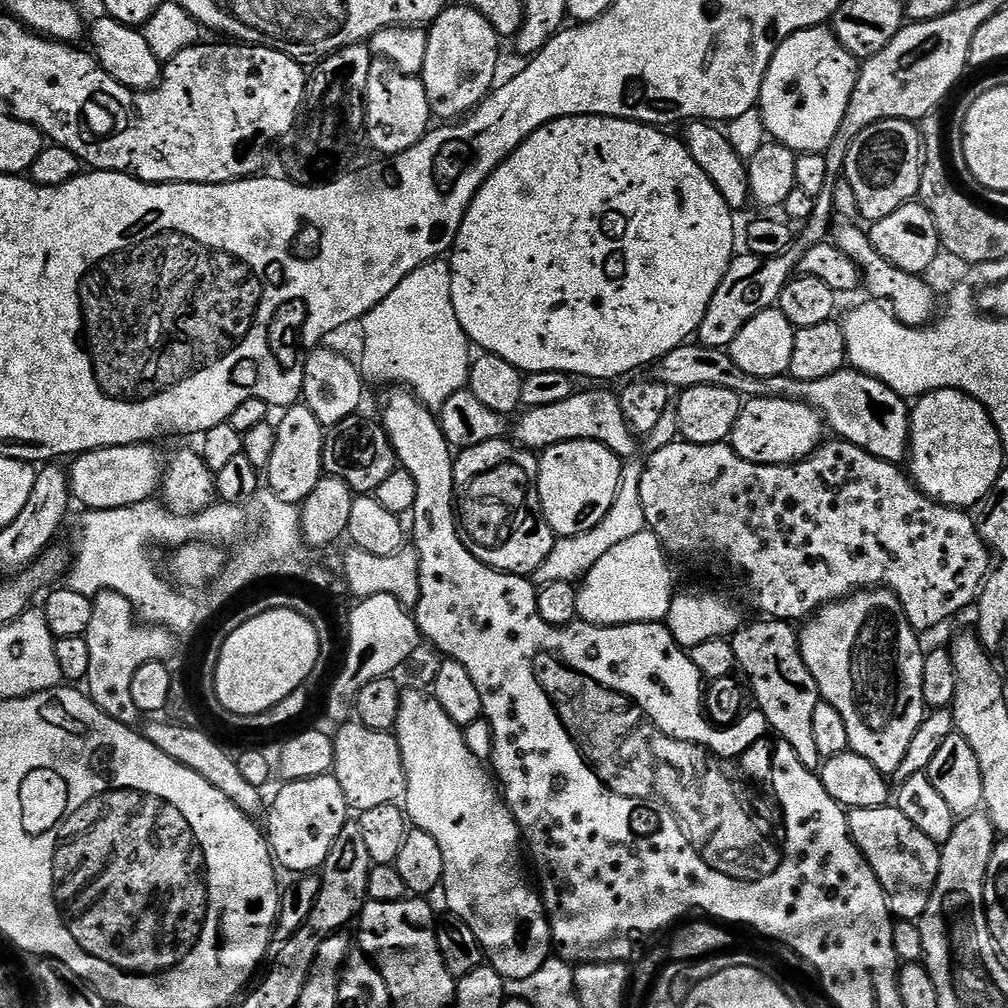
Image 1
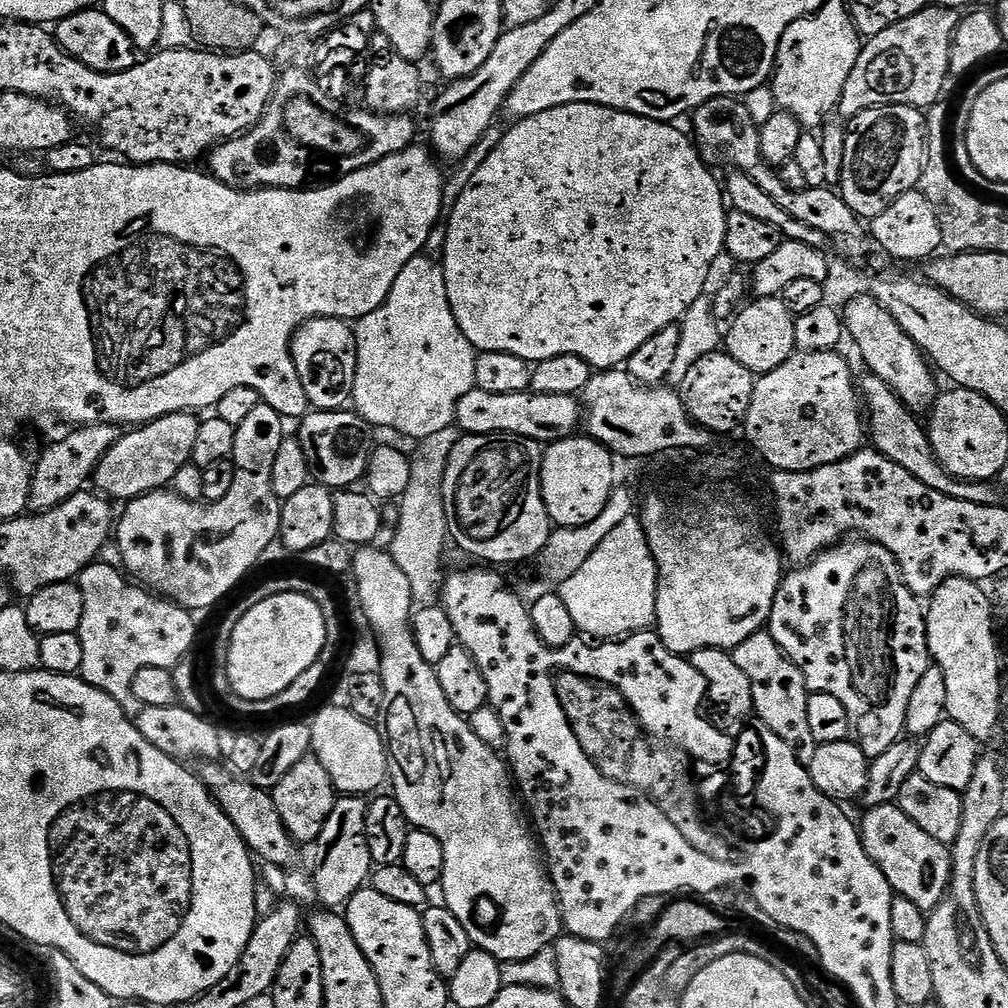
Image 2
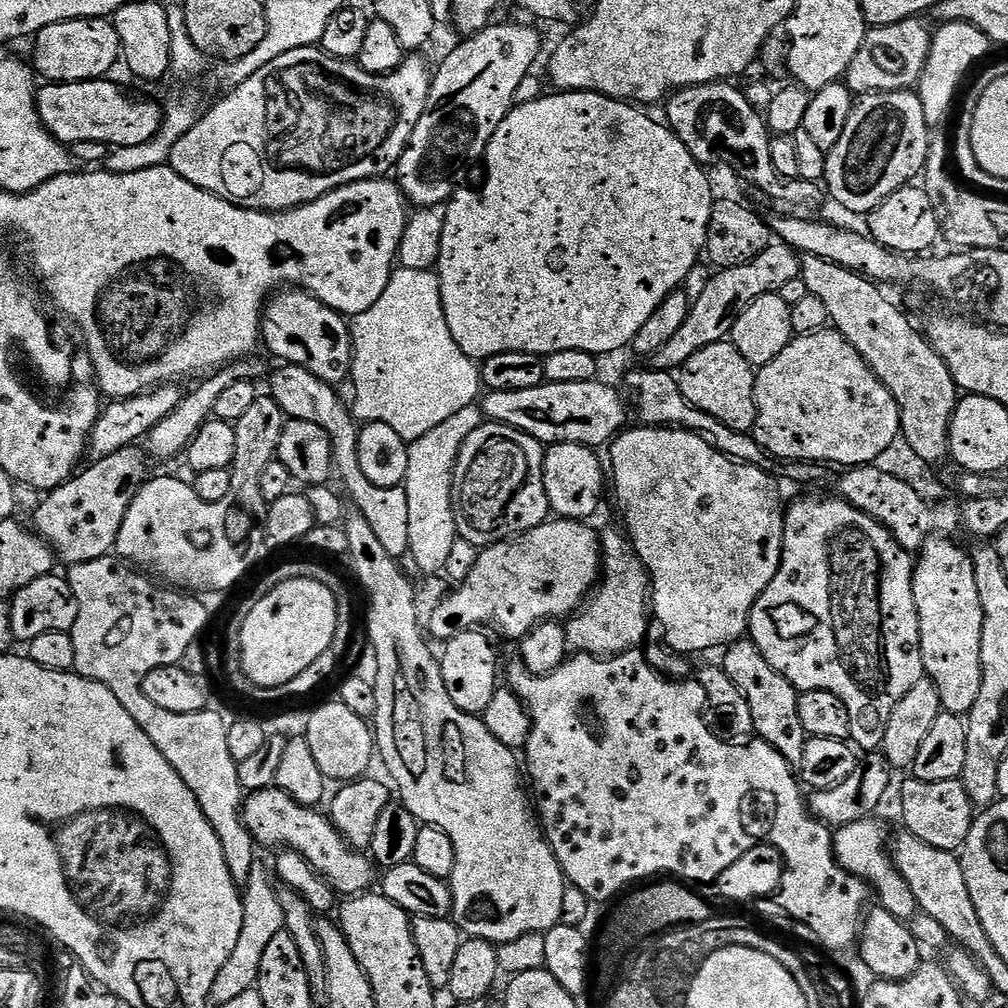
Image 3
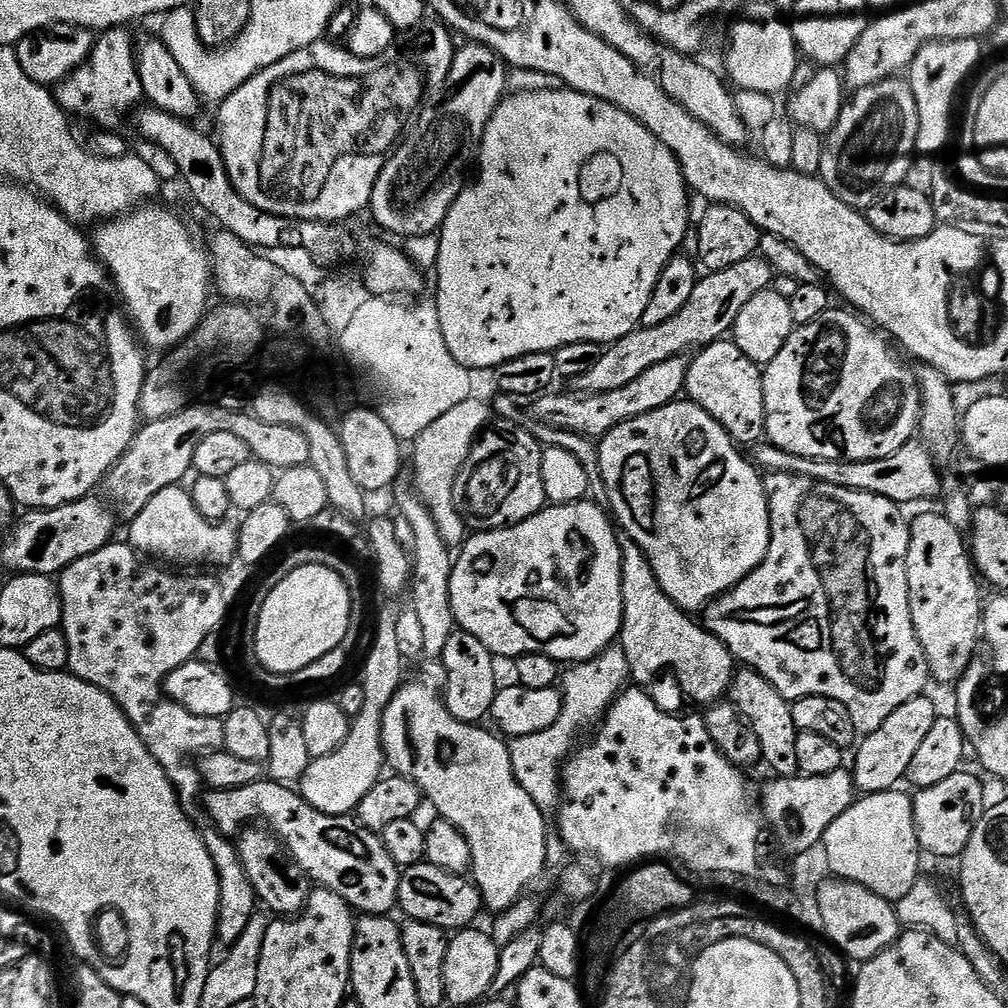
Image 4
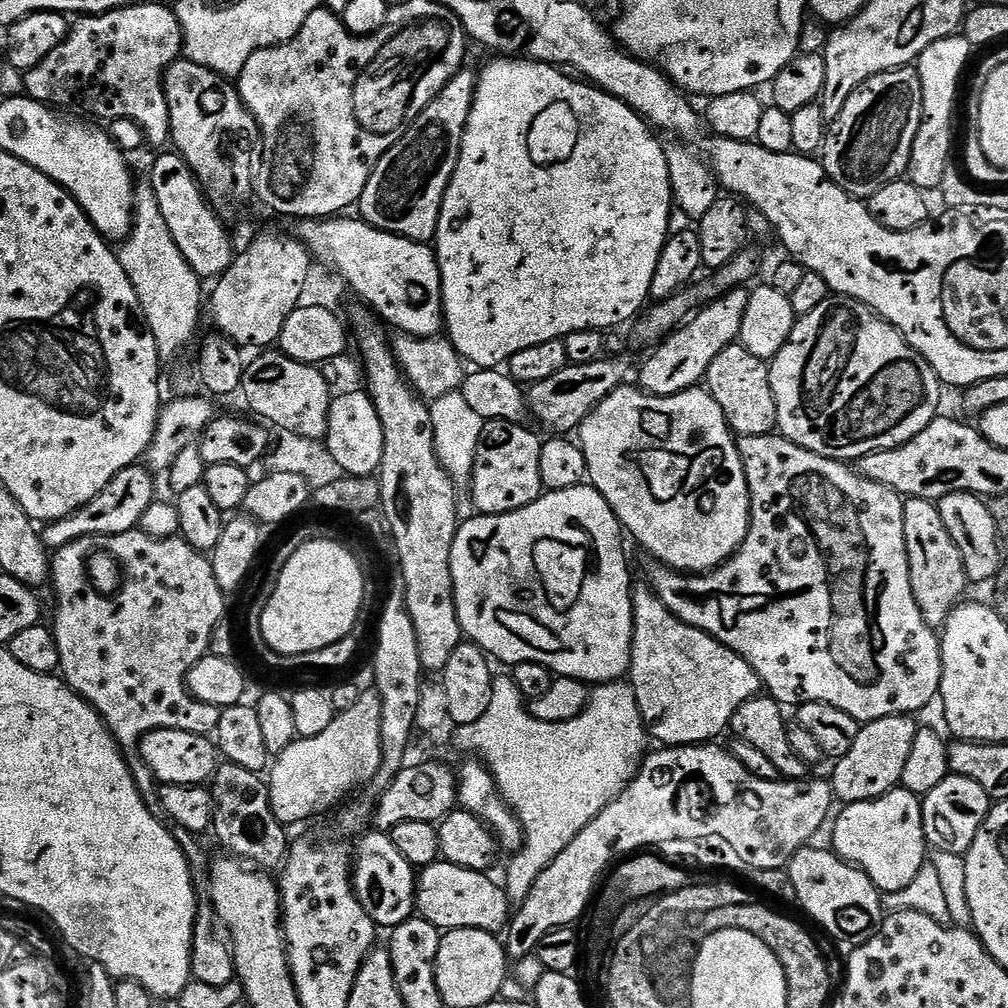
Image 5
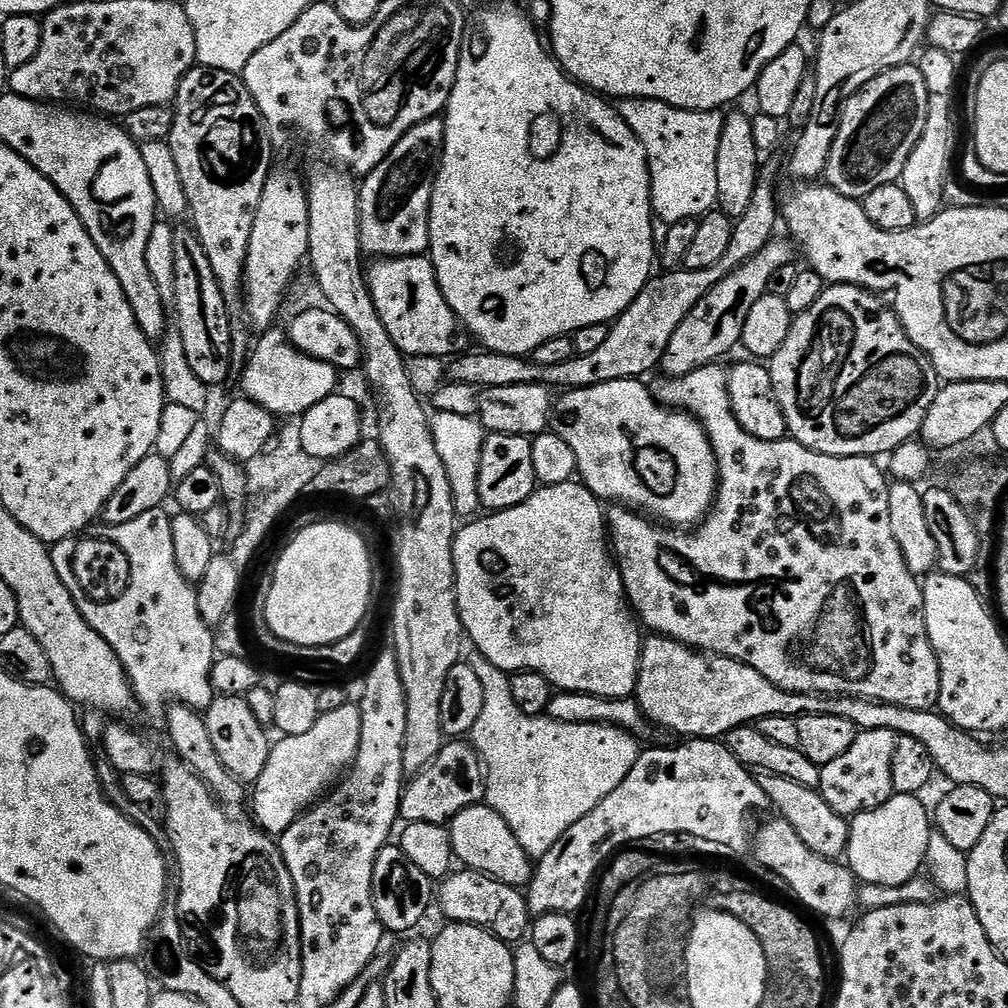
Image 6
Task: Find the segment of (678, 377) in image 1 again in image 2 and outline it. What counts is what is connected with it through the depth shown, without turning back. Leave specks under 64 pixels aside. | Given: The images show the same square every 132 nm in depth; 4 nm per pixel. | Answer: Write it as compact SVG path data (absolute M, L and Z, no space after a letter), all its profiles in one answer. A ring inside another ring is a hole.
M864 374L864 377L859 377L858 380L858 392L859 395L862 397L863 403L866 405L866 428L867 431L870 433L870 444L875 451L878 451L882 453L886 458L890 460L890 462L894 462L898 466L902 466L902 470L910 470L910 474L914 474L914 478L918 478L918 482L922 482L926 486L930 486L930 490L938 490L942 494L946 494L947 496L953 496L954 498L958 498L959 500L965 500L966 502L974 502L975 504L991 504L991 505L999 505L1001 503L1002 498L1000 498L999 494L995 492L994 489L992 489L993 485L988 482L969 482L967 480L957 480L954 476L949 476L946 469L944 469L941 464L938 462L935 454L932 452L932 446L931 444L927 442L922 442L922 424L920 421L920 424L918 421L917 413L911 412L909 408L907 408L900 399L896 397L894 394L894 390L890 386L886 386L886 382L882 382L880 378L877 376L871 375L871 374Z

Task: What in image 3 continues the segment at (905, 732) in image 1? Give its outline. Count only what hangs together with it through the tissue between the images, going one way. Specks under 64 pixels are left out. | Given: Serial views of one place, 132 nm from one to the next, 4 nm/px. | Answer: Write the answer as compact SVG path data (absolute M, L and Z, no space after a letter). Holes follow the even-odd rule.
M831 499L796 500L787 505L781 566L754 602L747 635L762 650L762 658L793 684L797 693L826 690L842 698L850 714L851 743L872 754L883 745L894 706L926 676L912 593L914 560L877 520L845 500Z

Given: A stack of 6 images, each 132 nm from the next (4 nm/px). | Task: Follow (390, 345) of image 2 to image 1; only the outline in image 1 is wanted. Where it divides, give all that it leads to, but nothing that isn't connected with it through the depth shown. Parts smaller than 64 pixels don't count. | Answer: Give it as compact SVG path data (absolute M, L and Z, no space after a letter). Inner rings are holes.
M437 258L429 260L418 270L414 270L406 278L402 278L402 282L398 282L398 286L394 286L394 290L390 290L390 294L382 302L378 302L378 306L374 306L365 314L362 327L364 327L364 357L358 360L358 367L365 381L373 380L376 384L388 384L393 380L393 385L403 386L407 391L413 392L423 404L428 405L433 410L438 410L451 398L455 392L465 391L468 382L468 366L470 363L470 355L468 356L468 348L470 349L470 341L468 336L462 330L462 326L458 322L458 314L454 314L454 298L452 297L452 265L447 259Z

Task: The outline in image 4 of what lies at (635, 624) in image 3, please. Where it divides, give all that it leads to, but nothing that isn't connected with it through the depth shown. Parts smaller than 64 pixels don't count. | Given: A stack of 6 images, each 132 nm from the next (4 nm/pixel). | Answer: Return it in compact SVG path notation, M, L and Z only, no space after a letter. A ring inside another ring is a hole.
M618 646L608 648L602 654L595 656L593 660L584 660L580 664L571 665L563 673L562 714L558 722L550 726L550 730L511 737L508 749L516 781L522 786L522 790L526 790L526 794L530 794L530 798L534 798L537 806L551 810L559 805L562 799L562 765L577 743L576 735L583 728L590 727L591 729L599 725L617 696L629 687L629 684L630 662L626 662L626 654Z

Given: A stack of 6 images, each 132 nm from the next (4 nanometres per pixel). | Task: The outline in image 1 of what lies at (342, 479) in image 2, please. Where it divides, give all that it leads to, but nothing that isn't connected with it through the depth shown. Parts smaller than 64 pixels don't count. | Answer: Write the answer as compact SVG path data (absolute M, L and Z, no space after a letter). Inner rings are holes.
M357 414L342 422L331 425L324 433L324 449L322 462L324 471L329 476L342 478L356 494L372 494L396 471L398 461L396 451L388 441L388 434L379 423L363 420L363 415Z

